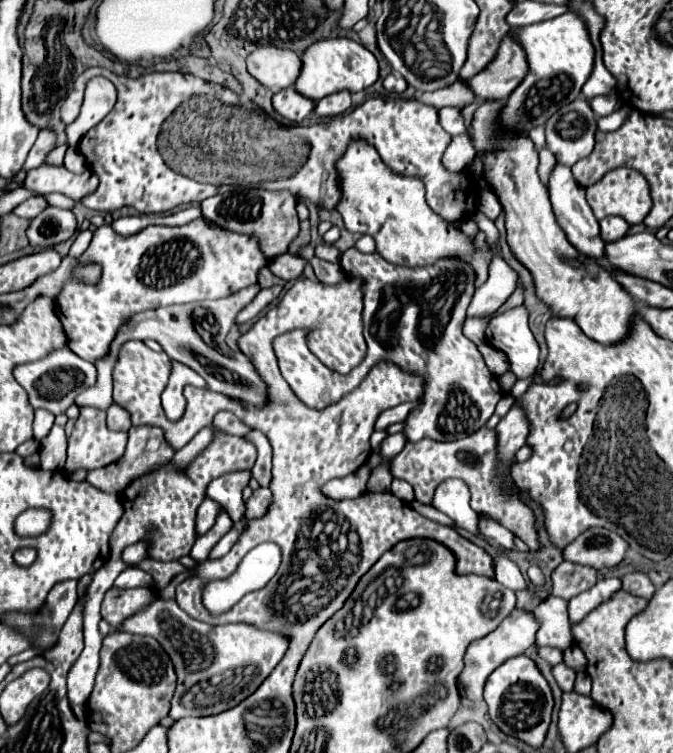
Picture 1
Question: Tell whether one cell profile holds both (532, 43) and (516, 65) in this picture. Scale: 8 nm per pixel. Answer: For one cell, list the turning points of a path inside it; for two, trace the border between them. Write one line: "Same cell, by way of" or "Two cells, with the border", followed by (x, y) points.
Two cells, with the border (502, 102), (509, 98), (509, 95), (517, 88), (517, 85), (521, 84), (521, 81), (523, 81), (528, 73), (528, 63), (524, 49), (508, 34)

